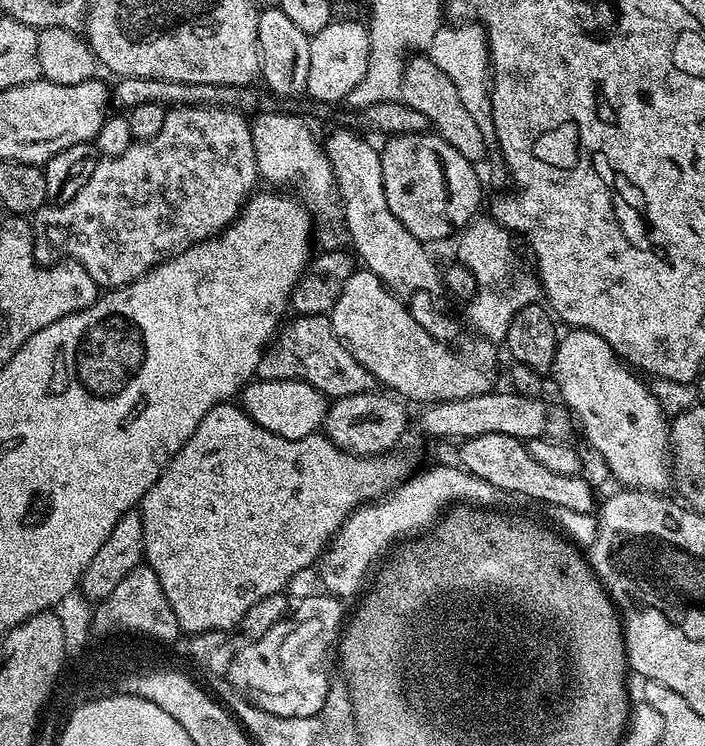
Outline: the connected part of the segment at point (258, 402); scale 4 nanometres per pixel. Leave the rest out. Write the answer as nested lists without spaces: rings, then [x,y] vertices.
[[[253,379],[242,389],[242,407],[249,418],[258,422],[270,434],[278,434],[287,440],[315,436],[321,431],[328,413],[329,401],[317,388],[301,380]]]

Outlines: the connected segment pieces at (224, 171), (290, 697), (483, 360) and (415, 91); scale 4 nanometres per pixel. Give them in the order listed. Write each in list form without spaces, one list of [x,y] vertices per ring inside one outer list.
[[[193,104],[169,107],[165,114],[165,122],[162,123],[158,134],[154,134],[148,140],[134,142],[130,146],[130,150],[126,150],[126,154],[118,154],[118,158],[97,159],[94,174],[90,174],[86,186],[82,186],[82,190],[78,190],[78,194],[74,194],[74,198],[70,198],[70,202],[65,204],[49,203],[34,213],[30,220],[32,257],[36,259],[38,264],[45,266],[55,264],[65,258],[76,260],[86,270],[86,274],[90,274],[90,278],[94,278],[97,289],[111,290],[126,286],[140,276],[145,276],[151,268],[157,268],[159,264],[163,264],[171,256],[177,256],[179,252],[186,250],[191,244],[199,244],[202,240],[220,235],[240,215],[241,208],[248,201],[248,197],[253,195],[254,189],[257,187],[255,184],[258,184],[256,147],[252,137],[252,125],[249,117],[244,116],[247,115],[235,108],[203,108],[203,106],[194,106]]]
[[[331,594],[324,596],[308,596],[300,605],[295,605],[293,618],[281,618],[266,634],[249,639],[248,645],[241,652],[233,655],[227,669],[226,680],[236,687],[246,699],[270,714],[282,718],[319,717],[320,711],[329,693],[328,660],[333,659],[334,649],[340,639],[341,631],[346,623],[345,601]]]
[[[353,271],[346,286],[342,286],[342,294],[332,307],[330,319],[334,334],[347,346],[358,363],[372,375],[373,381],[405,401],[417,400],[420,406],[427,406],[493,391],[497,349],[491,343],[483,338],[476,338],[469,352],[455,352],[455,347],[431,337],[411,316],[407,303],[370,271]]]
[[[416,54],[404,65],[402,74],[402,90],[400,100],[410,110],[418,110],[428,119],[429,125],[434,129],[435,135],[454,146],[462,158],[473,162],[480,162],[485,159],[485,149],[482,144],[480,131],[474,126],[474,122],[467,116],[462,102],[459,101],[458,90],[453,82],[431,61],[426,54]]]

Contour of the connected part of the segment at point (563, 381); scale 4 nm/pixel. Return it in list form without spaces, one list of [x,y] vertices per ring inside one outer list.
[[[573,328],[559,337],[552,363],[551,375],[556,375],[556,384],[560,387],[563,407],[574,417],[575,423],[584,431],[588,444],[604,459],[604,464],[621,480],[621,485],[632,490],[667,493],[674,480],[670,463],[670,445],[668,442],[669,417],[661,408],[651,387],[639,380],[631,367],[617,356],[616,352],[598,334],[585,328]]]

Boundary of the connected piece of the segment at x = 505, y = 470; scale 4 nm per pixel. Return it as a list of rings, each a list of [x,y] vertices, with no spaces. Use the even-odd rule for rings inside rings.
[[[482,434],[475,436],[469,440],[463,441],[459,445],[460,460],[459,467],[465,468],[470,474],[474,474],[478,478],[482,478],[486,482],[490,482],[490,486],[494,486],[501,494],[513,492],[516,496],[525,496],[528,500],[537,500],[543,506],[566,506],[566,510],[582,510],[583,512],[592,512],[592,488],[584,481],[583,475],[567,476],[566,474],[554,474],[554,470],[546,470],[546,466],[542,466],[542,462],[538,462],[528,453],[528,445],[525,441],[514,438],[510,434]]]

